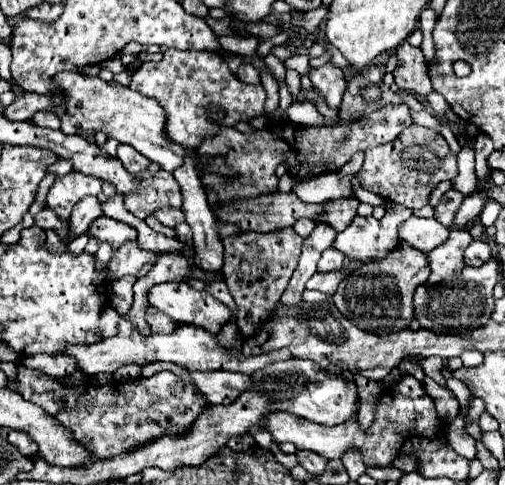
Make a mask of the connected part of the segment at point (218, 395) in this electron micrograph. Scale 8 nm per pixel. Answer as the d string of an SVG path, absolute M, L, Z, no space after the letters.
M191 371L191 379L195 389L203 395L203 399L211 405L229 405L241 391L245 391L245 383L249 377L245 373L231 373L231 371Z

